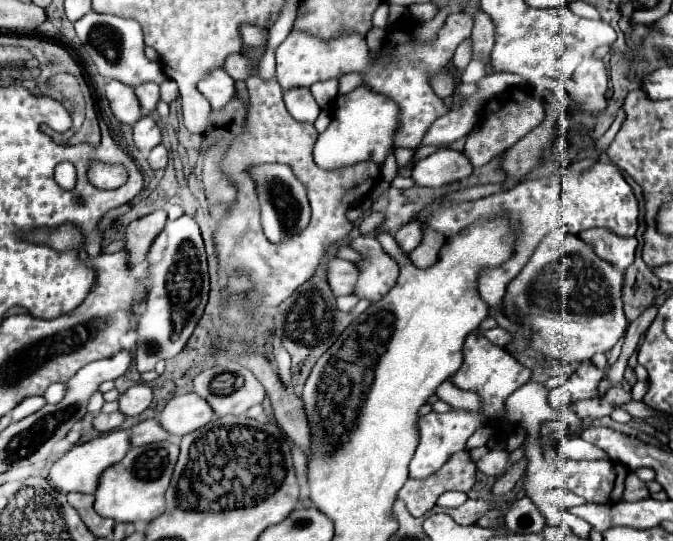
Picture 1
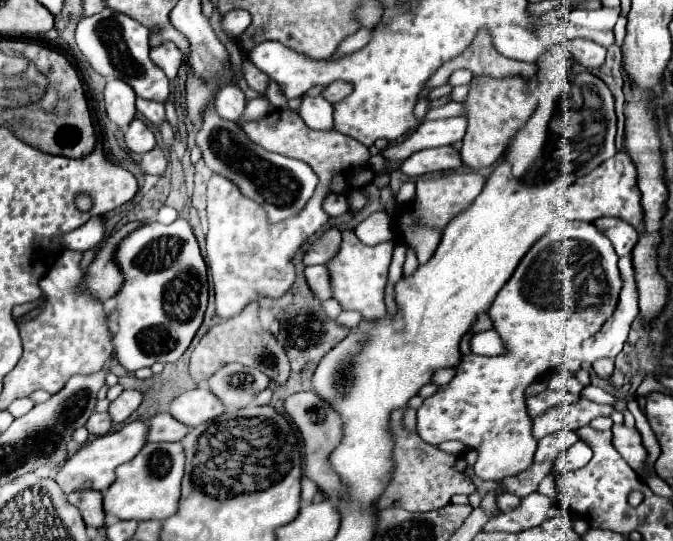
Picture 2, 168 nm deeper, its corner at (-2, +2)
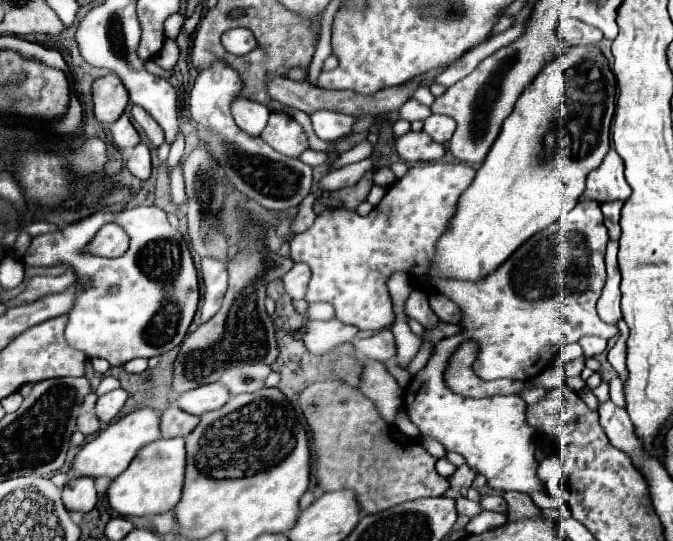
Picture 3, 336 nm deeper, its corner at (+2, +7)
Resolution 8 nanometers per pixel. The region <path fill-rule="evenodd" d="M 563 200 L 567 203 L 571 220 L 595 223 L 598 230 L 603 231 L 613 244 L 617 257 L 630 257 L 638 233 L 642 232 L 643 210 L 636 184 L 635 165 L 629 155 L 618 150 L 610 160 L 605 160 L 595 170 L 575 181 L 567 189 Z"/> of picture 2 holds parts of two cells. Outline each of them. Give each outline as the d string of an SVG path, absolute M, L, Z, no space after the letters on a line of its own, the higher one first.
M618 150L610 160L605 160L595 170L575 181L567 189L563 200L567 203L567 212L571 220L594 223L602 216L616 216L633 225L638 233L642 232L643 210L636 184L635 165L630 156L623 151Z
M602 216L594 223L598 230L603 231L609 238L617 257L630 257L638 240L638 232L633 225L616 216Z

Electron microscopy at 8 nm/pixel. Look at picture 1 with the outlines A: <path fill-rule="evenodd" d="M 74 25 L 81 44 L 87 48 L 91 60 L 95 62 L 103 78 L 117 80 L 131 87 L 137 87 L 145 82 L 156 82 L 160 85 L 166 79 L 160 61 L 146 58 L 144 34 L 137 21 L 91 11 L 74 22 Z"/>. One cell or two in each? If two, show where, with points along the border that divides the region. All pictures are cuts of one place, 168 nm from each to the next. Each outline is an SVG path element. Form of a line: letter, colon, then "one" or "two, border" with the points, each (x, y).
A: one

